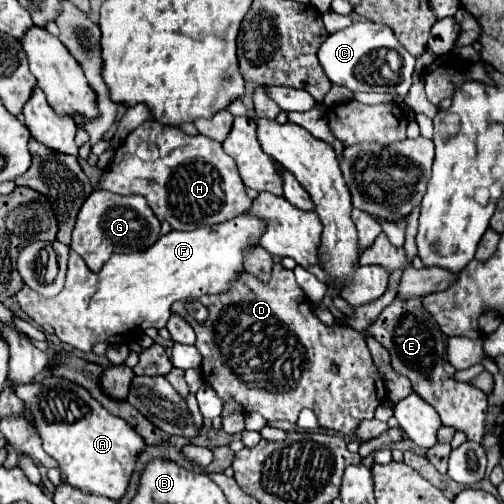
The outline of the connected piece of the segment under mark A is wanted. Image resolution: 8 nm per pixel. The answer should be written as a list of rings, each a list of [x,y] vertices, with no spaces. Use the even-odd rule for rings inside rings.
[[[49,375],[39,383],[21,385],[15,389],[15,395],[29,407],[43,449],[59,463],[59,469],[71,487],[115,501],[123,497],[133,473],[135,455],[145,445],[141,435],[123,419],[103,409],[85,387],[55,375]]]

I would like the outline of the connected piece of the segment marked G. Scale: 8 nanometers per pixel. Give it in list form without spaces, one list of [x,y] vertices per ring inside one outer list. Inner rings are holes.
[[[95,189],[83,203],[73,229],[71,249],[79,253],[91,271],[99,271],[113,253],[135,253],[151,247],[159,237],[159,219],[143,197],[123,197]]]

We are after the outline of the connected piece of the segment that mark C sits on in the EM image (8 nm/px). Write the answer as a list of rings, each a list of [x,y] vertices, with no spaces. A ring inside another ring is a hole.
[[[357,21],[347,29],[341,29],[325,39],[325,43],[319,47],[319,63],[331,83],[343,85],[353,93],[359,91],[377,91],[377,93],[397,93],[401,99],[407,95],[411,87],[411,75],[415,67],[415,57],[409,55],[401,43],[395,39],[393,31],[381,23],[373,21]],[[397,51],[401,57],[401,71],[393,73],[391,77],[383,75],[383,65],[387,63],[387,53]]]

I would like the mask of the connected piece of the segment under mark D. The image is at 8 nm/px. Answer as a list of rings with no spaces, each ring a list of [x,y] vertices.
[[[281,263],[273,265],[269,281],[263,281],[247,271],[239,273],[227,291],[217,295],[201,297],[209,311],[209,317],[199,323],[195,321],[185,305],[187,301],[173,303],[173,311],[187,317],[197,333],[197,351],[203,357],[201,373],[205,385],[209,385],[223,399],[221,419],[233,413],[261,413],[269,423],[271,421],[289,421],[297,423],[299,413],[307,407],[311,409],[321,427],[335,429],[343,435],[351,435],[361,419],[371,419],[375,409],[385,401],[387,391],[379,369],[375,367],[365,337],[351,327],[327,327],[311,309],[311,301],[297,285],[291,269],[285,269]]]

